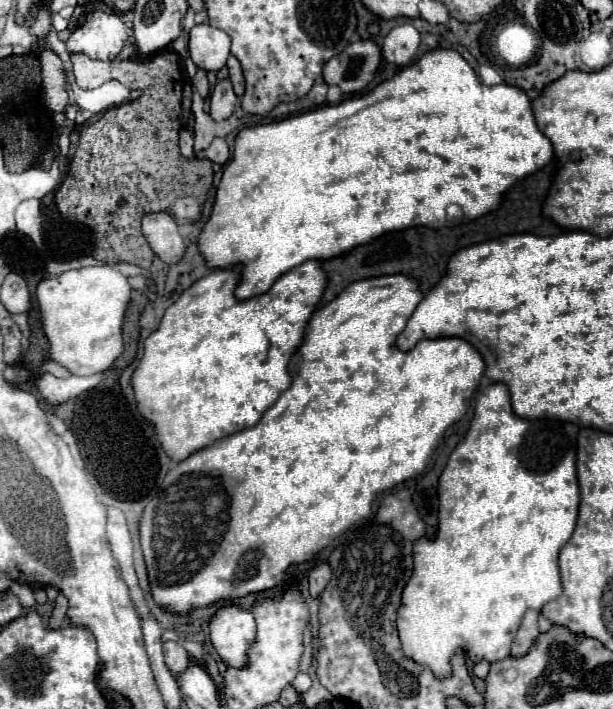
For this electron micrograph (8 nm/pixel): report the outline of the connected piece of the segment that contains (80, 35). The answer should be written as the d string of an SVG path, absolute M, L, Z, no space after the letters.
M90 12L84 26L66 40L70 52L82 52L94 60L114 60L128 40L126 24L112 12Z

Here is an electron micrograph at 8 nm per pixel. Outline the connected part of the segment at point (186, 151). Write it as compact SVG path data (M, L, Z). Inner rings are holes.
M182 129L179 135L179 148L183 157L188 159L194 159L194 140L190 132L186 129Z

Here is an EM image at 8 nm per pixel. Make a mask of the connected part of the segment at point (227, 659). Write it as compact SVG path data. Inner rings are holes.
M220 608L210 622L210 640L226 666L242 668L248 662L248 648L256 640L256 620L248 610Z

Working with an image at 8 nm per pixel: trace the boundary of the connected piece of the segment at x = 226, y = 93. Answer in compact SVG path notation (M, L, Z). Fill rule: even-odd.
M220 80L214 90L212 90L212 96L210 96L210 116L220 122L220 120L226 120L232 116L234 112L234 106L236 106L236 94L232 90L232 84L230 80Z

